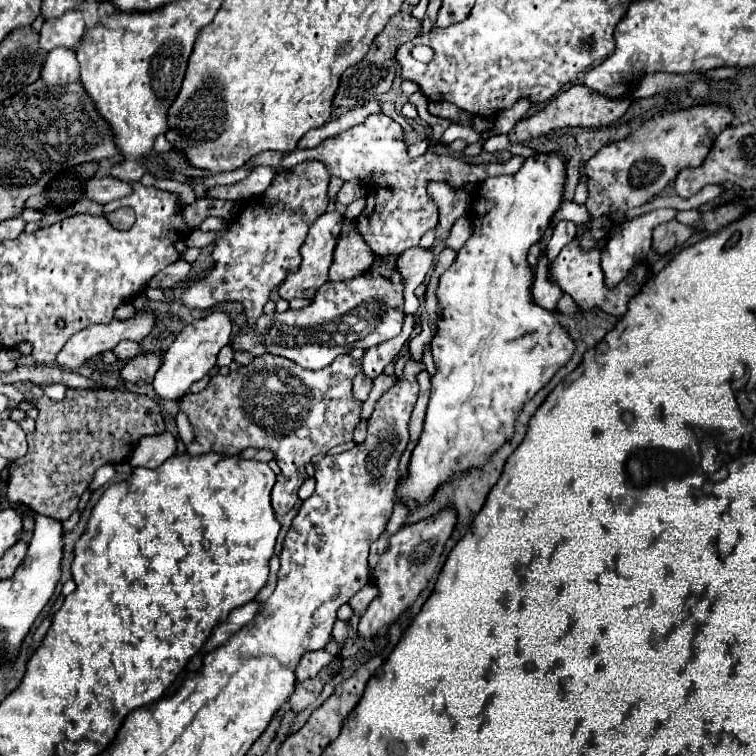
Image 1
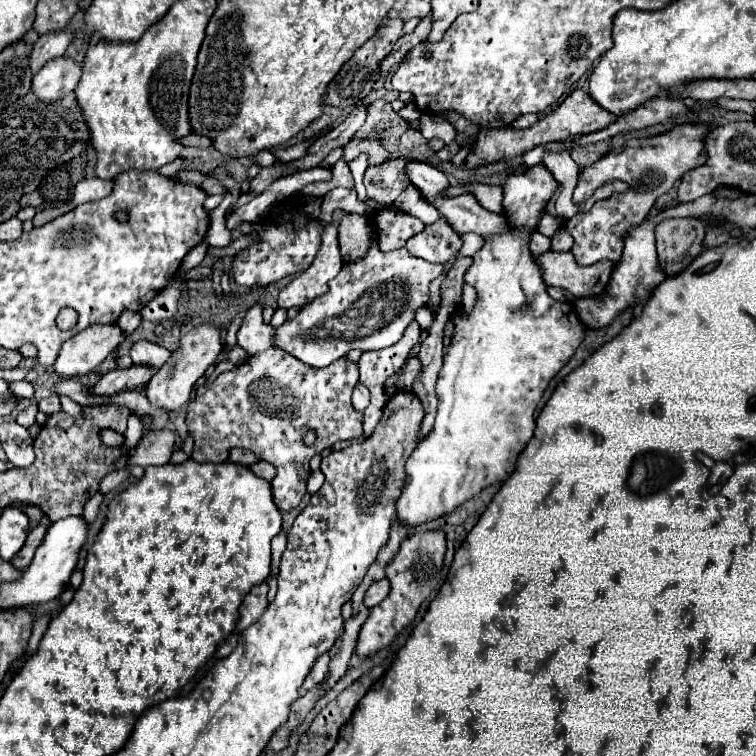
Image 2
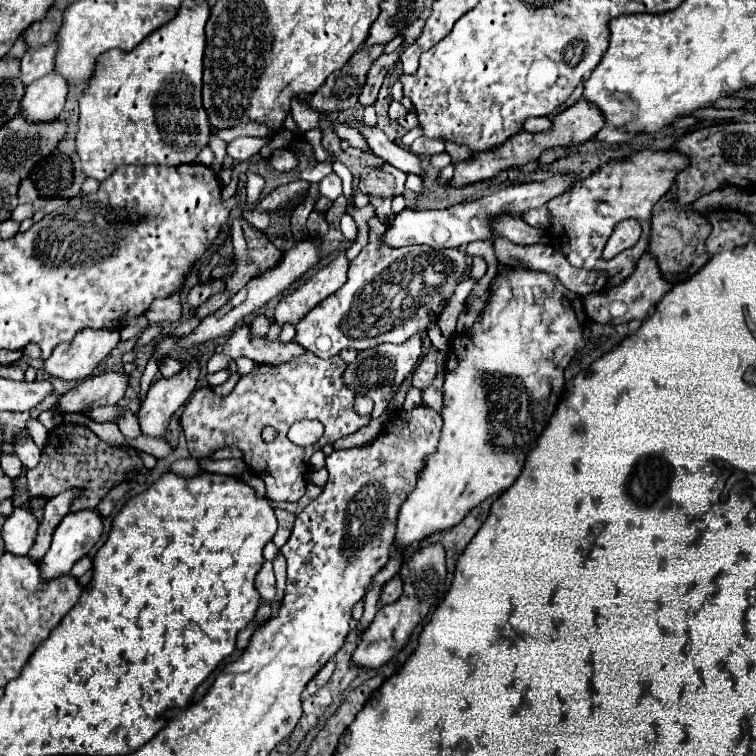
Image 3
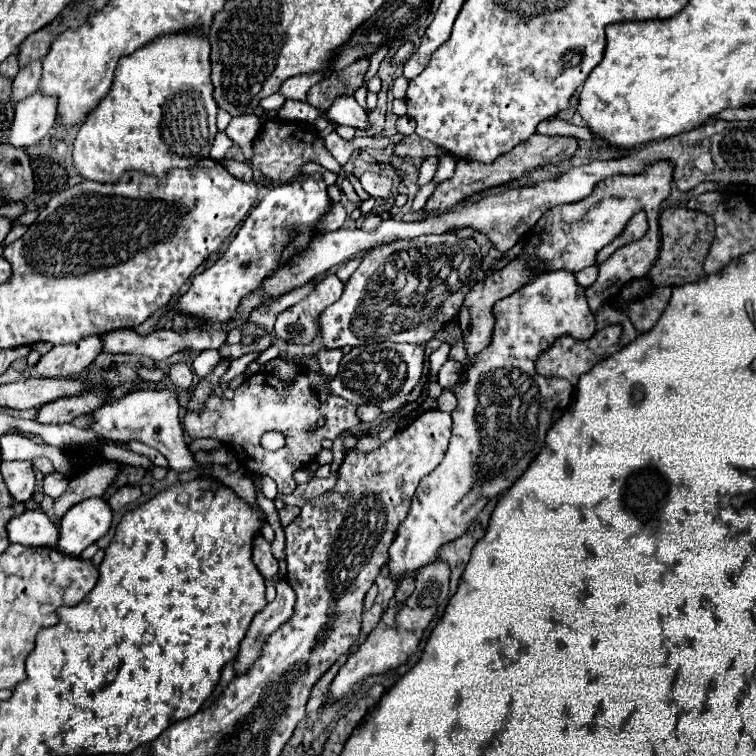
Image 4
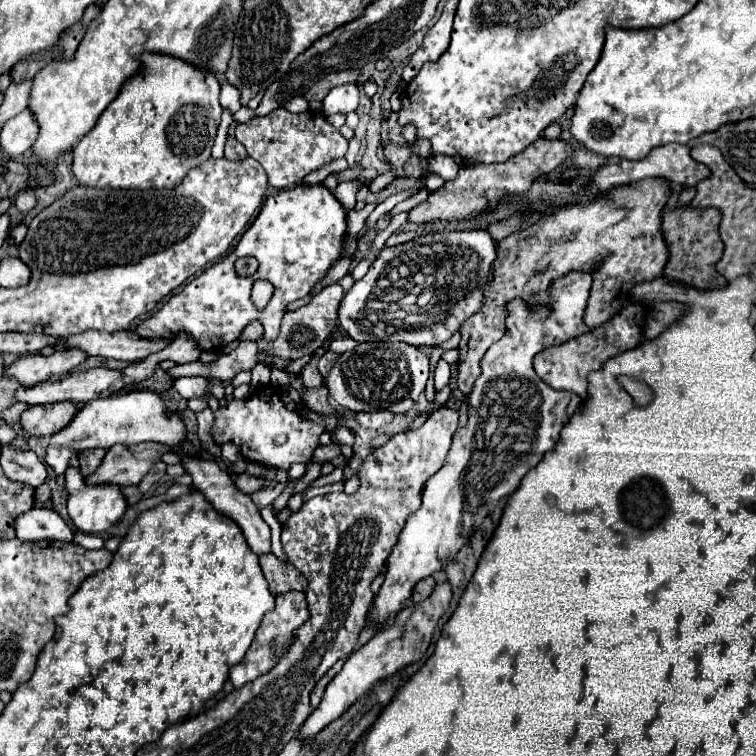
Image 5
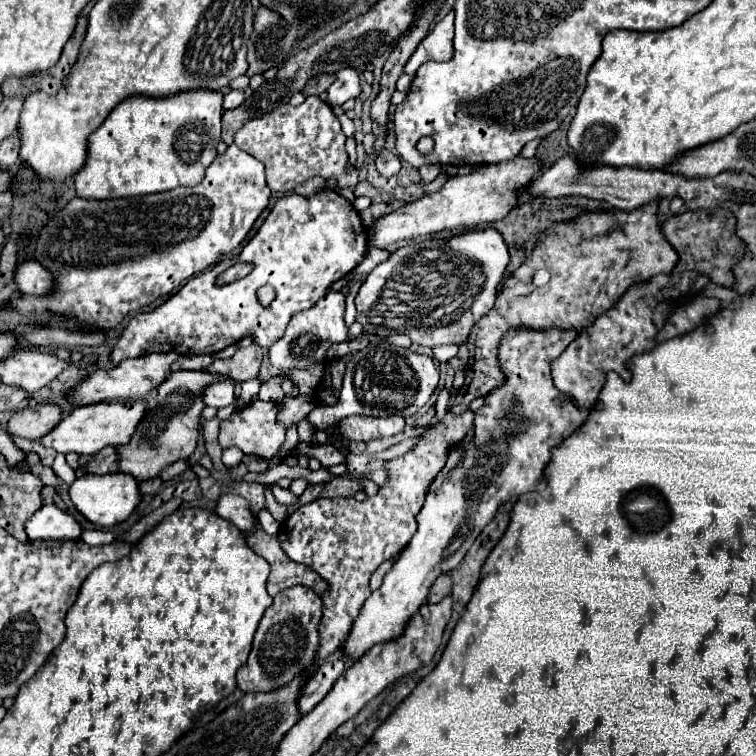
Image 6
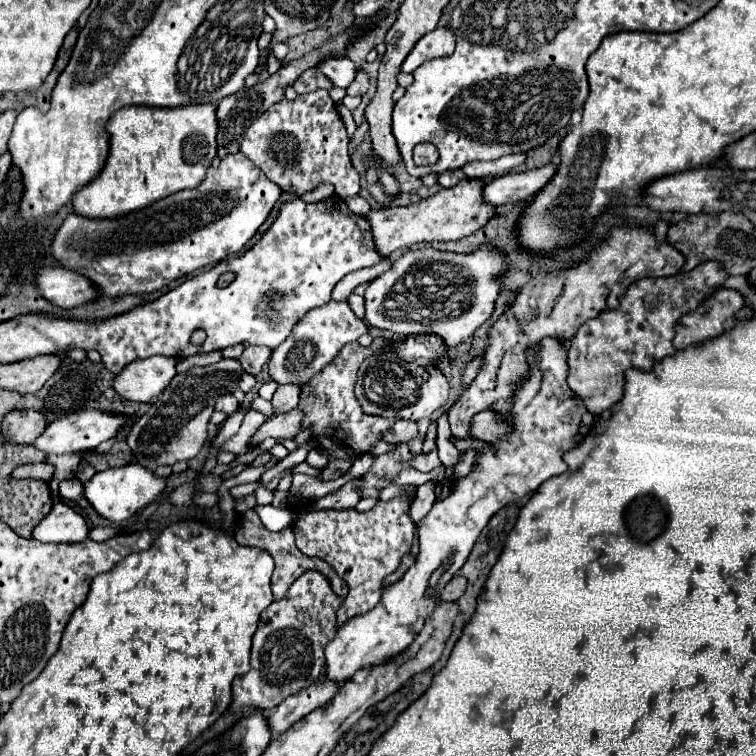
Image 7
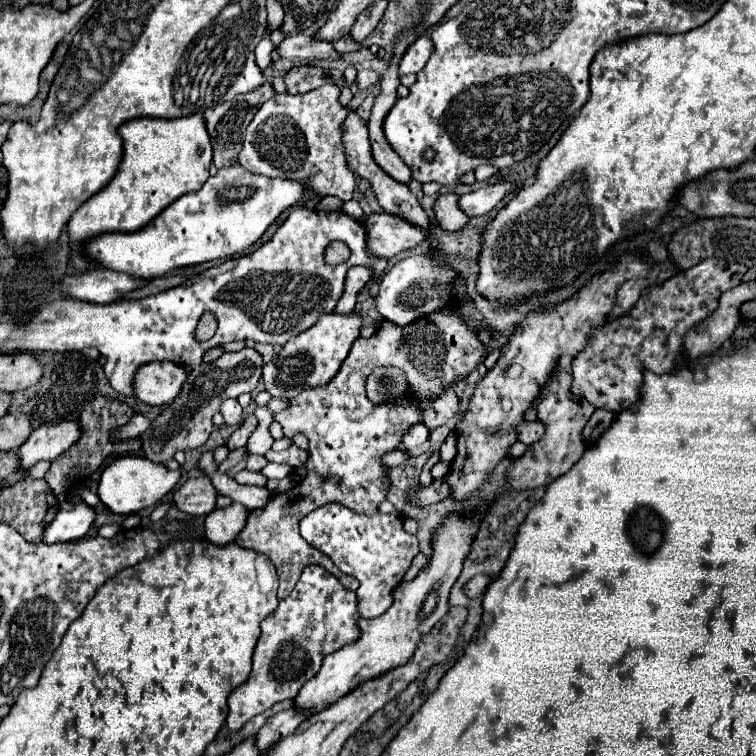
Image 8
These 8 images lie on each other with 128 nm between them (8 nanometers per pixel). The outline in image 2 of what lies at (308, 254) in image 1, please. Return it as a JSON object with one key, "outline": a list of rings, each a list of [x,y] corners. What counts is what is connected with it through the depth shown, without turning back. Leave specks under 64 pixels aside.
{"outline":[[[328,224],[324,226],[322,232],[322,244],[320,250],[310,264],[310,268],[302,274],[298,274],[286,288],[282,288],[278,296],[278,306],[280,308],[290,308],[298,306],[302,308],[316,296],[322,296],[328,292],[328,282],[340,272],[342,268],[342,256],[338,248],[338,234],[336,226]]]}

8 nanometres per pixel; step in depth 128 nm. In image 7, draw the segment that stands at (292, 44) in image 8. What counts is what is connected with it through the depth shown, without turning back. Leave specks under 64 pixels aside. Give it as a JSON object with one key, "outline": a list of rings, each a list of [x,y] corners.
{"outline":[[[350,58],[324,60],[324,64],[320,64],[320,72],[324,72],[324,76],[328,76],[328,80],[338,88],[348,88],[356,76],[356,68]]]}

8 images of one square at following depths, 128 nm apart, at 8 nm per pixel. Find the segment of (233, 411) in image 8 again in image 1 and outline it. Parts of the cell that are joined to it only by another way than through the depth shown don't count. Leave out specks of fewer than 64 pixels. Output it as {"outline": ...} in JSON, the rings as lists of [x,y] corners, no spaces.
{"outline":[[[120,342],[120,344],[114,346],[112,352],[114,352],[116,358],[120,358],[120,360],[126,360],[126,358],[130,360],[130,358],[134,358],[134,356],[140,354],[140,346],[138,346],[138,342]]]}

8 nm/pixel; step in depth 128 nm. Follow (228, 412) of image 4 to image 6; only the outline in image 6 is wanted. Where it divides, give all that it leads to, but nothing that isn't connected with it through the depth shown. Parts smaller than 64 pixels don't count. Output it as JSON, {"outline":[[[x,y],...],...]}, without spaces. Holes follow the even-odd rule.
{"outline":[[[254,400],[248,406],[236,408],[226,420],[220,422],[220,436],[218,436],[220,446],[222,448],[238,446],[244,454],[254,454],[254,456],[260,456],[264,460],[270,460],[286,436],[286,428],[282,428],[278,424],[276,416],[278,416],[278,404],[274,404],[274,402]],[[240,410],[244,410],[244,422],[242,424],[240,424]]]}

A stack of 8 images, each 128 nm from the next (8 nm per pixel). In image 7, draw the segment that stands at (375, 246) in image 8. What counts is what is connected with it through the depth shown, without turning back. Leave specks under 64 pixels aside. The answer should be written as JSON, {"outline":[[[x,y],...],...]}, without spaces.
{"outline":[[[464,178],[452,188],[442,188],[430,198],[420,200],[418,204],[410,206],[394,206],[394,208],[380,208],[370,210],[366,220],[370,222],[374,244],[378,254],[390,256],[398,248],[410,248],[420,242],[436,242],[436,240],[460,240],[488,224],[488,220],[496,214],[494,206],[484,202],[482,196],[484,182],[476,178]]]}

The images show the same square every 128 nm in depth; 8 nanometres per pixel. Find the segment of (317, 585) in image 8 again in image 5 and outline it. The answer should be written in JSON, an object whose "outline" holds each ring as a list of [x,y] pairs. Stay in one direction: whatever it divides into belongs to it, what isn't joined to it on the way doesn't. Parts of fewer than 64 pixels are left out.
{"outline":[[[284,592],[276,596],[276,608],[272,612],[266,612],[260,628],[256,630],[254,642],[248,648],[244,660],[236,666],[230,668],[230,680],[236,688],[252,682],[256,676],[262,676],[264,672],[268,672],[272,668],[272,664],[276,664],[276,660],[286,652],[288,644],[292,642],[292,632],[304,624],[304,620],[308,620],[308,606],[306,606],[306,596],[304,592]]]}

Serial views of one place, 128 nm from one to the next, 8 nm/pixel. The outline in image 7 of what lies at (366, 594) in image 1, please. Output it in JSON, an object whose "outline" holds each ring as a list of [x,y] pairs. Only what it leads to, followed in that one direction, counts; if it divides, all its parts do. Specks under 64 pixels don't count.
{"outline":[[[454,576],[454,578],[446,584],[446,588],[442,590],[440,598],[442,598],[442,600],[456,602],[456,600],[464,594],[464,590],[466,590],[466,580],[464,580],[462,576]]]}

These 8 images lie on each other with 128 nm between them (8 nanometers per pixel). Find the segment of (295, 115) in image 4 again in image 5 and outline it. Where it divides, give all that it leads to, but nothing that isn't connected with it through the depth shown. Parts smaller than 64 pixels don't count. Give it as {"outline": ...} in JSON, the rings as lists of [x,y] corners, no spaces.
{"outline":[[[296,96],[296,98],[288,100],[288,102],[284,104],[284,108],[288,108],[288,110],[294,112],[294,114],[300,114],[300,112],[306,112],[310,106],[308,106],[308,102],[306,102],[302,96]]]}

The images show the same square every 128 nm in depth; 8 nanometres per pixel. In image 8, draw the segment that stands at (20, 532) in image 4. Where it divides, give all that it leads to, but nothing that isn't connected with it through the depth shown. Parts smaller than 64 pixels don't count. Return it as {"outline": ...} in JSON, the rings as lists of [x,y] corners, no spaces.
{"outline":[[[62,502],[56,518],[44,528],[42,542],[44,544],[58,544],[58,542],[70,542],[84,538],[86,532],[90,530],[94,522],[94,508],[86,506],[84,502],[72,504],[72,502]]]}

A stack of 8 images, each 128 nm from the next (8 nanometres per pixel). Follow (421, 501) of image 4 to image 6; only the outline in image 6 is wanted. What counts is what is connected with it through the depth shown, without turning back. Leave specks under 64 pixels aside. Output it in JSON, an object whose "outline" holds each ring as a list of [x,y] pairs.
{"outline":[[[514,328],[514,330],[508,330],[508,332],[504,334],[504,338],[500,340],[500,346],[498,346],[498,364],[500,364],[500,370],[504,372],[504,384],[500,384],[500,386],[496,386],[492,392],[488,392],[486,398],[484,398],[484,406],[476,410],[476,418],[474,418],[474,440],[472,440],[470,444],[464,444],[464,442],[456,444],[456,446],[452,448],[452,454],[450,454],[450,464],[454,464],[454,466],[452,466],[450,470],[440,472],[438,478],[430,484],[428,494],[426,494],[426,502],[424,502],[422,510],[420,510],[418,516],[416,516],[416,522],[418,522],[416,534],[414,534],[412,540],[406,544],[406,548],[396,556],[396,560],[394,560],[390,572],[384,576],[382,586],[368,596],[368,600],[366,600],[366,604],[364,604],[360,616],[356,618],[356,624],[352,626],[352,636],[348,636],[348,640],[344,642],[344,648],[342,648],[342,650],[344,650],[350,658],[360,658],[368,648],[372,648],[372,644],[394,640],[394,638],[398,638],[398,636],[404,632],[404,624],[410,620],[412,614],[418,612],[420,604],[426,602],[426,594],[428,594],[432,582],[434,582],[440,574],[446,574],[446,570],[452,570],[452,568],[456,568],[456,566],[460,564],[460,560],[466,556],[468,548],[472,546],[472,542],[478,538],[478,534],[484,530],[484,526],[494,518],[494,514],[496,514],[496,510],[498,510],[500,504],[504,504],[506,500],[516,498],[516,496],[520,496],[520,494],[526,494],[526,492],[530,492],[530,490],[536,490],[536,488],[542,490],[542,488],[544,488],[542,474],[544,474],[546,464],[550,462],[550,450],[552,450],[552,446],[558,446],[560,442],[564,442],[566,436],[570,436],[570,434],[584,422],[584,416],[586,416],[586,412],[582,412],[582,408],[572,400],[572,396],[566,396],[566,394],[562,394],[562,392],[556,392],[556,386],[552,384],[552,376],[550,376],[550,362],[552,362],[556,356],[560,356],[560,352],[564,352],[564,348],[566,348],[576,336],[578,336],[578,330],[560,330],[560,328],[552,328],[552,330]]]}

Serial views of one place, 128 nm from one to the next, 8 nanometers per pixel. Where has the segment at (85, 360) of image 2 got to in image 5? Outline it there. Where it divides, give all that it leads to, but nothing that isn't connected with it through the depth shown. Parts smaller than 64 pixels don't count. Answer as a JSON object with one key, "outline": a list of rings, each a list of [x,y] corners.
{"outline":[[[64,348],[56,350],[50,356],[34,354],[34,356],[20,356],[8,370],[6,376],[14,376],[22,386],[36,386],[40,382],[50,380],[52,376],[62,376],[72,368],[80,366],[88,354],[80,348]]]}

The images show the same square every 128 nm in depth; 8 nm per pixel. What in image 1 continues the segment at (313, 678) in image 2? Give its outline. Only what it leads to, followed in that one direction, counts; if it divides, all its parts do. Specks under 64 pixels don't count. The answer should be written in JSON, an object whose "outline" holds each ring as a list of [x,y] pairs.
{"outline":[[[318,650],[318,652],[306,652],[304,658],[300,660],[298,668],[296,668],[296,676],[298,680],[306,680],[306,678],[312,678],[316,676],[320,670],[324,668],[330,668],[332,676],[340,674],[340,658],[334,658],[332,654],[328,654],[326,650]]]}

